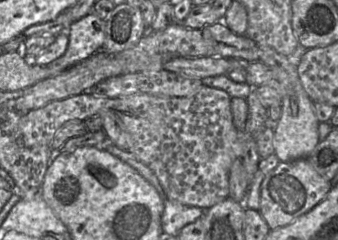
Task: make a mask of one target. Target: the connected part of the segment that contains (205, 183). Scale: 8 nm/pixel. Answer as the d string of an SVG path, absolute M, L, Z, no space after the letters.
M203 85L197 93L187 97L161 97L146 93L108 98L90 92L55 100L38 109L22 114L19 129L23 146L37 147L51 144L57 131L71 120L84 121L104 111L113 111L130 132L132 141L129 152L146 165L157 177L165 197L183 205L196 206L208 210L214 204L229 197L229 171L234 160L242 158L244 146L250 140L257 140L266 127L275 128L276 122L268 115L268 109L262 104L256 88L247 97L248 116L245 127L238 130L233 123L231 110L232 97L224 90Z

